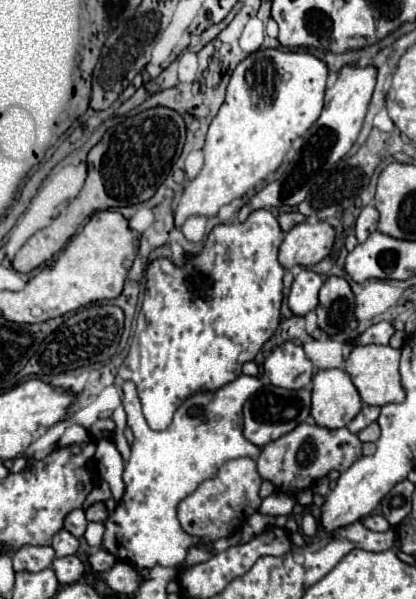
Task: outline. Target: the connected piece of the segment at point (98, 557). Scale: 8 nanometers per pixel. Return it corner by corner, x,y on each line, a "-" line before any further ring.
103,548
89,556
89,566
91,566
95,572
107,572
115,562
117,562
117,558
115,558
113,554
109,554
107,550
103,550

